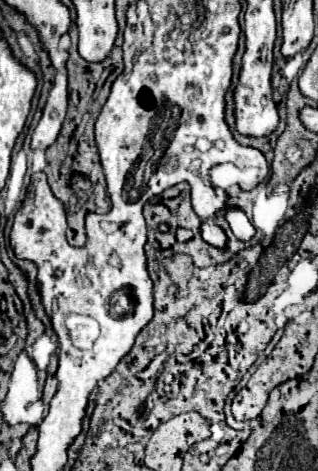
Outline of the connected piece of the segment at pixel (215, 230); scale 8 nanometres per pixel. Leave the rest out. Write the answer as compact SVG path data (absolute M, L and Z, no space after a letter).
M204 221L204 225L201 226L201 237L206 243L210 243L214 247L220 247L220 249L226 245L226 235L216 224L209 224Z

